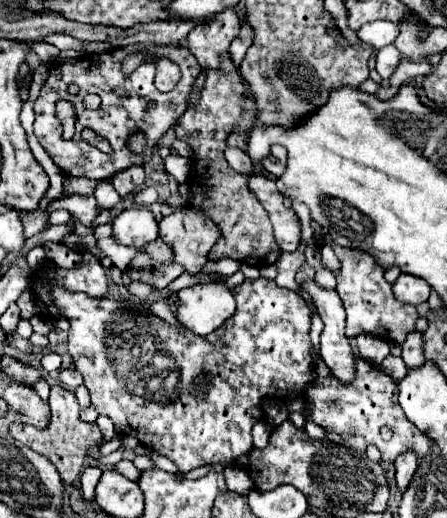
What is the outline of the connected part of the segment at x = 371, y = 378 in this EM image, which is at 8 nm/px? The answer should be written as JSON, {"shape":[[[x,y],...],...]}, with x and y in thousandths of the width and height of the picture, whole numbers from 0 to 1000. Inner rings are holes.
{"shape":[[[796,695],[796,734],[783,745],[765,745],[756,734],[743,730],[711,730],[707,741],[689,741],[685,768],[694,780],[694,807],[752,838],[801,838],[814,842],[823,857],[846,861],[855,873],[855,896],[877,900],[881,884],[913,865],[931,873],[935,884],[949,884],[962,869],[962,849],[949,846],[949,838],[904,803],[895,780],[890,780],[890,745],[886,737],[859,722],[841,703],[828,703],[819,695]],[[855,826],[877,830],[877,846],[864,853],[850,842]]]}

